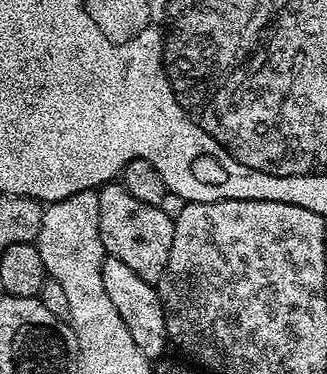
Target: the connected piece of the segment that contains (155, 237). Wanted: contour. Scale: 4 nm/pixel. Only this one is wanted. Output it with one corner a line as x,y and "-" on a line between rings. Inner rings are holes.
119,181
105,184
97,191
99,197
99,233
106,256
123,261
143,281
154,285
161,282
167,269
167,257
171,257
174,216
163,213
160,207
152,207
139,197
131,197

